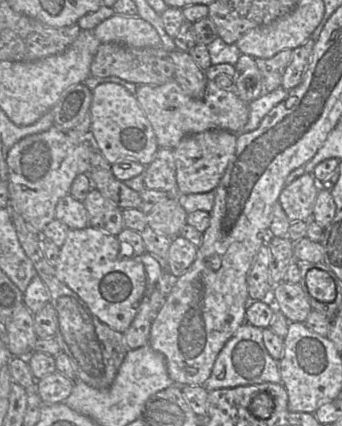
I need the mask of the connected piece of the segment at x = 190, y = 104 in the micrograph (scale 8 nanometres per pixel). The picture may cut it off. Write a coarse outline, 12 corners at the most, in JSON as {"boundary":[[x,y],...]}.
{"boundary":[[175,79],[134,96],[161,148],[205,130],[238,132],[248,103],[207,81],[201,99]]}

